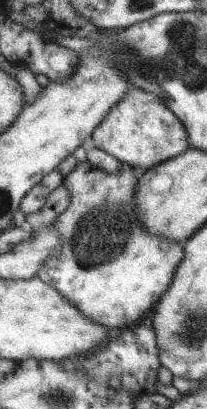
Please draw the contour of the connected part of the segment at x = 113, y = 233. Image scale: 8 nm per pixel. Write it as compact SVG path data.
M88 160L77 162L75 171L70 172L63 181L72 200L68 202L68 208L64 208L64 212L60 212L54 220L54 227L58 231L58 250L48 254L42 268L36 272L40 280L50 283L62 296L66 296L86 318L94 324L110 326L116 332L121 327L134 324L162 299L185 256L184 243L154 236L137 220L136 181L139 178L133 176L130 169L134 169L134 166L130 164L122 163L120 169L118 173L106 173Z

